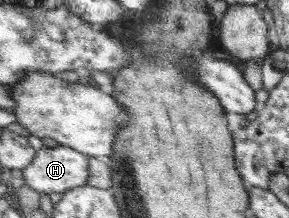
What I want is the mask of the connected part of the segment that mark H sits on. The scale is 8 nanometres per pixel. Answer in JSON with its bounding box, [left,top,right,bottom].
[23,145,92,193]

